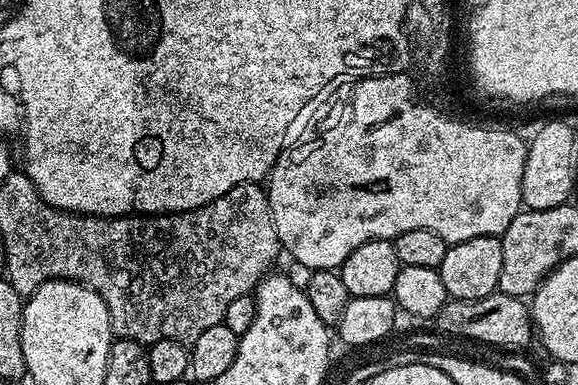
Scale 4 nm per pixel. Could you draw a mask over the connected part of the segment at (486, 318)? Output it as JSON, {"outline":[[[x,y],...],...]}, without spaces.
{"outline":[[[495,292],[484,296],[480,300],[460,300],[455,298],[447,301],[446,305],[442,307],[442,310],[437,316],[436,325],[439,326],[443,335],[449,336],[454,340],[467,340],[471,338],[474,342],[483,342],[486,346],[499,346],[502,352],[518,352],[530,342],[530,337],[535,337],[536,331],[534,329],[534,323],[530,316],[529,305],[521,298],[513,298],[507,294],[501,292]]]}

